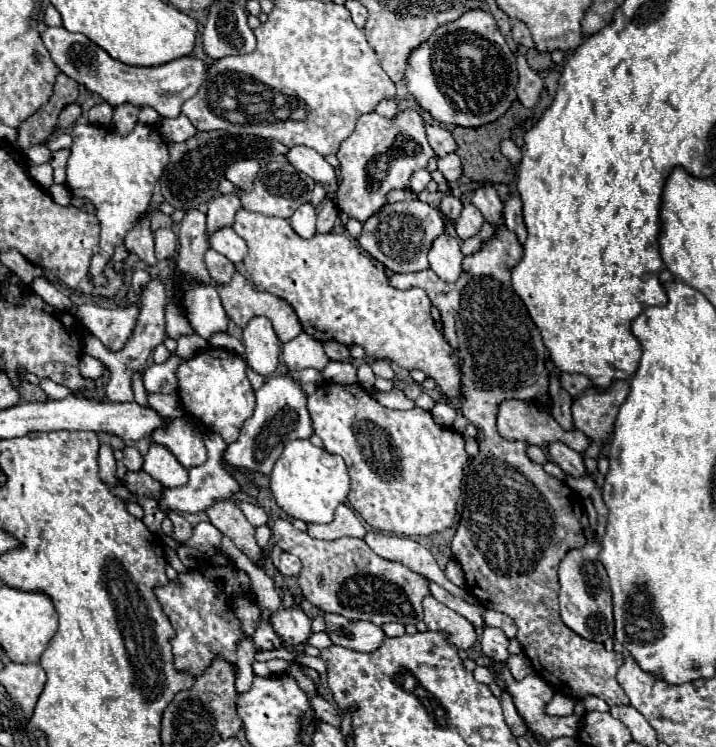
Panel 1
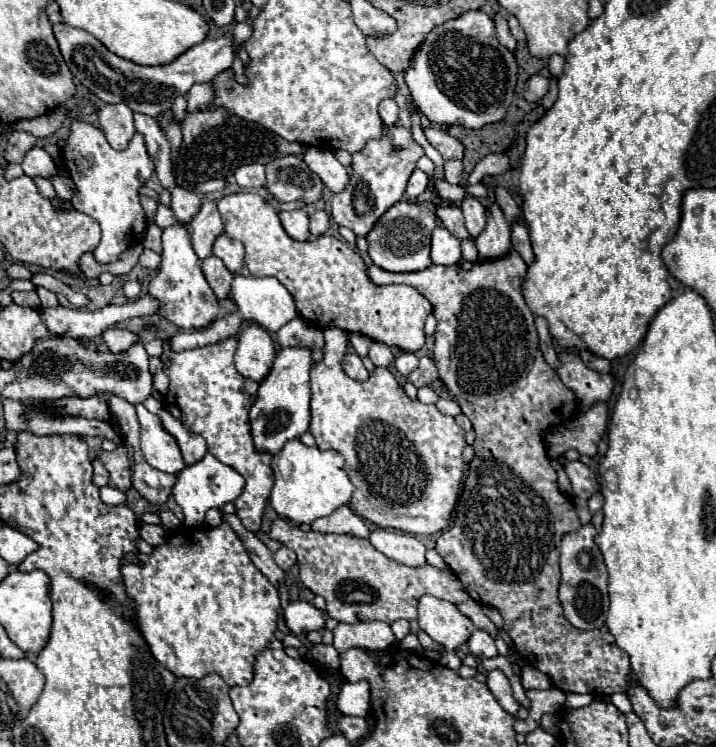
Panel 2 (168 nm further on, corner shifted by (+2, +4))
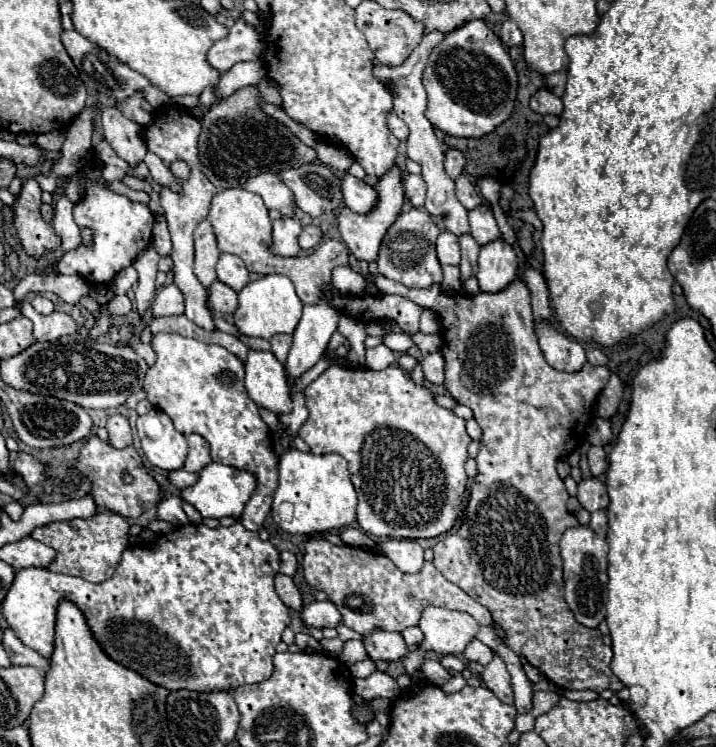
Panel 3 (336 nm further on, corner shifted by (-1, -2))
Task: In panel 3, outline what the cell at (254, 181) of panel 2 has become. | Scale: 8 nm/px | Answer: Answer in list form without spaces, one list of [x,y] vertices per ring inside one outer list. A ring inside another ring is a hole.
[[[271,172],[257,174],[257,176],[247,180],[245,188],[249,192],[259,194],[263,198],[265,206],[279,210],[283,214],[283,218],[293,214],[293,206],[295,206],[293,194],[289,192],[289,188],[285,184],[281,184],[281,180],[275,174],[271,174]]]

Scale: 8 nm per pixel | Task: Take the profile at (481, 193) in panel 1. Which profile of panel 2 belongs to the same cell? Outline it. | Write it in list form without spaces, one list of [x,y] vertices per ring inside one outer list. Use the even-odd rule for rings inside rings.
[[[498,204],[488,208],[488,224],[476,238],[476,248],[480,262],[482,258],[502,258],[502,254],[510,252],[510,224],[506,222]]]

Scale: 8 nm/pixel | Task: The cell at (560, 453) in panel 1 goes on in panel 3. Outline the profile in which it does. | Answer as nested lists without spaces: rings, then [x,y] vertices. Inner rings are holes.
[[[583,478],[579,482],[579,492],[577,492],[577,500],[581,502],[581,506],[589,512],[595,510],[605,510],[609,504],[609,496],[605,490],[605,484],[597,478]]]

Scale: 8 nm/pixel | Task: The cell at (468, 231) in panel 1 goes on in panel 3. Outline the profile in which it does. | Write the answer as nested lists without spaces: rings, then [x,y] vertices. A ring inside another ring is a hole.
[[[477,206],[469,210],[469,224],[471,224],[471,236],[483,246],[497,238],[501,238],[501,232],[497,228],[497,222],[493,218],[493,212],[487,206]]]

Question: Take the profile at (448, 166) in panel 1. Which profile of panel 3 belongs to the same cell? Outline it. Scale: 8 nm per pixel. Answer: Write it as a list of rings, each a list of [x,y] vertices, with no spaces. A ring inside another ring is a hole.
[[[463,174],[455,180],[455,194],[457,194],[459,202],[461,202],[467,210],[473,210],[475,206],[481,204],[481,194],[477,194],[475,186],[473,186],[473,184],[469,182],[469,178],[463,176]]]

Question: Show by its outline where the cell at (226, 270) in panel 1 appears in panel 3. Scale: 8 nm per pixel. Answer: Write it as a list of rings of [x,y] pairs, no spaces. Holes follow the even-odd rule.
[[[215,280],[209,288],[209,304],[217,312],[233,314],[237,308],[237,292],[221,280]]]

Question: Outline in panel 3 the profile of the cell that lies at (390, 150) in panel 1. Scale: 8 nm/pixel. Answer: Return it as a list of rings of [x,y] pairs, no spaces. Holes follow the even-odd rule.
[[[393,164],[375,184],[375,192],[377,192],[377,202],[375,202],[375,208],[369,212],[369,214],[355,214],[353,210],[349,210],[347,206],[341,208],[339,216],[337,216],[337,228],[345,240],[345,244],[349,246],[351,254],[357,258],[357,260],[375,260],[377,258],[377,252],[379,252],[379,244],[385,236],[385,232],[389,230],[389,226],[395,222],[397,214],[401,212],[401,206],[403,206],[403,198],[405,198],[405,188],[403,188],[403,172],[399,170],[397,164]]]

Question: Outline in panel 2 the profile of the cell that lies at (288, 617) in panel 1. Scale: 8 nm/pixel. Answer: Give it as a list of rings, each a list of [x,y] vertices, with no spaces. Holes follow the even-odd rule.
[[[300,600],[300,602],[292,602],[284,610],[284,620],[286,620],[286,626],[290,628],[290,632],[308,634],[312,630],[324,628],[326,614],[322,610],[318,610],[314,604]]]

